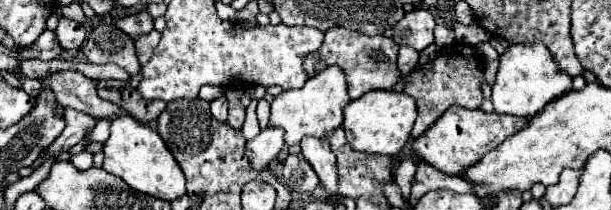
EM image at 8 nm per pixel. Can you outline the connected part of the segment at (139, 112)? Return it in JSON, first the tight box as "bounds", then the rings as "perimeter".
{"bounds":[98,80,166,124],"perimeter":[[[100,80],[98,94],[102,94],[102,98],[108,98],[110,102],[118,104],[126,114],[130,114],[132,118],[136,118],[144,124],[156,120],[158,114],[162,114],[162,110],[166,108],[166,102],[146,100],[128,82],[120,82],[120,80]]]}

